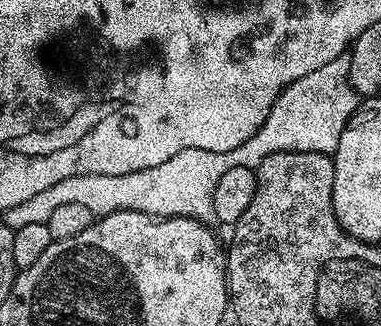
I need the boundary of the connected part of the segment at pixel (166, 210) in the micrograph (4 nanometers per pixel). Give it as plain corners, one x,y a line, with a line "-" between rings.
344,56
337,60
329,60
317,68
317,72
309,72
309,76
301,76
293,84
289,84
277,96
265,124
245,140
237,148
229,152
205,152
204,150
186,150
177,152
177,156
169,156
165,164
157,164
153,168
145,168
141,172
125,172
125,176
101,176
100,174
82,174
81,176
69,176
69,180
61,180
53,184
53,188
45,188
33,200
17,207
19,214
24,214
24,219
32,222
47,222
53,211
65,204
81,204
89,208
92,216
112,214
118,210
132,210
133,212
145,212
152,218
196,218
198,222
210,223
215,217
213,212
213,188
217,188
217,180
221,175
229,172
229,168
249,168
255,170
269,156
277,152
317,152
328,156
334,155
337,144
341,140
341,132
347,126
351,115
359,109
361,98
355,93
350,84
348,74
351,70
350,57

